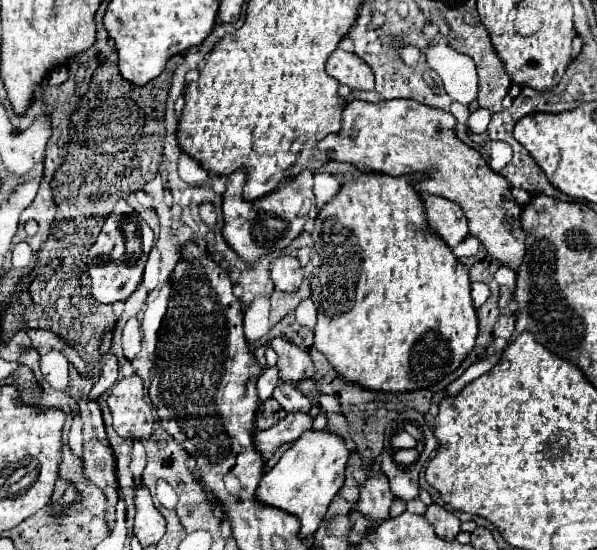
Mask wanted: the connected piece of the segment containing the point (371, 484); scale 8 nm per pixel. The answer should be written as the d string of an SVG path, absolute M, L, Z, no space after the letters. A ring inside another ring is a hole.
M368 470L368 480L366 486L360 490L360 500L358 500L358 510L372 522L366 534L372 532L372 528L376 528L376 524L380 524L384 518L388 518L392 500L394 496L390 492L386 476L382 472L374 474L372 470Z

